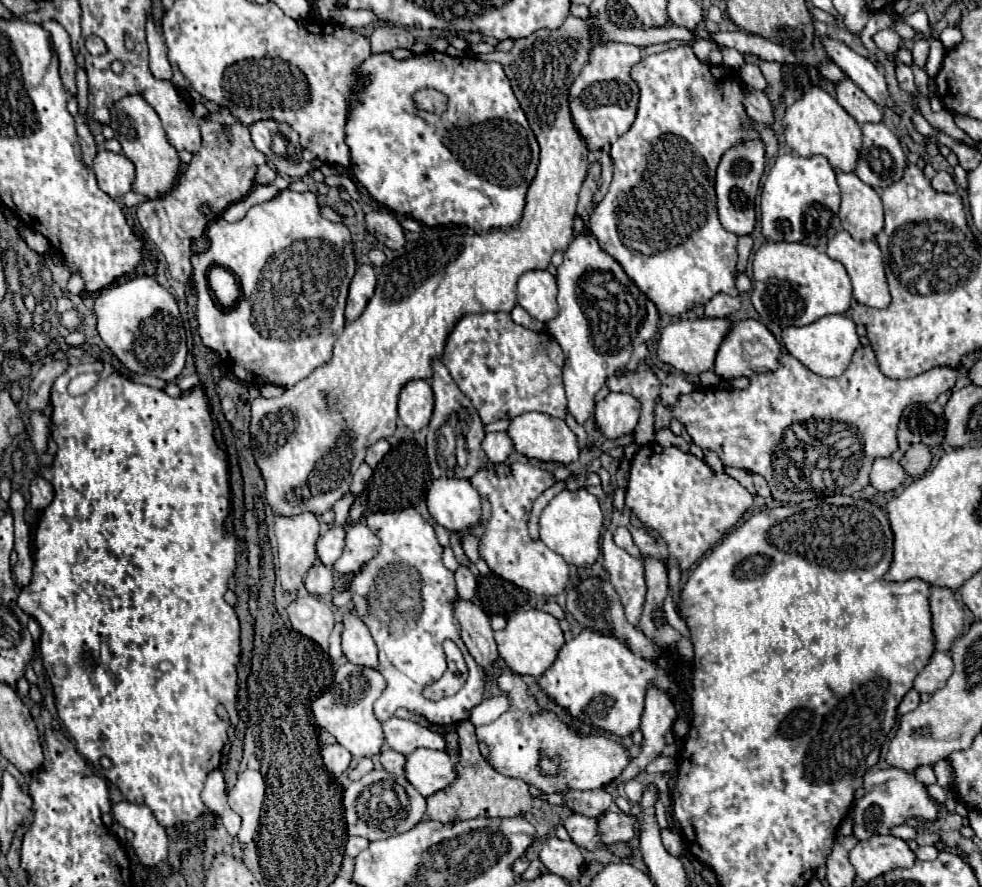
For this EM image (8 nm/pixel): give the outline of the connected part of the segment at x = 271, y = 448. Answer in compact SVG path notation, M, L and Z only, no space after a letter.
M569 15L563 25L559 29L539 29L535 33L531 33L529 37L523 37L523 39L515 39L515 45L511 51L507 53L501 53L501 51L493 51L493 53L487 53L487 55L481 55L483 61L497 61L503 65L505 69L505 75L509 77L511 81L511 89L517 97L517 101L521 103L521 109L525 111L527 115L527 121L539 141L539 147L541 147L541 155L539 155L539 167L537 167L537 173L527 189L527 195L525 195L525 209L523 209L523 215L521 215L521 221L517 227L507 227L507 229L493 229L491 233L487 235L453 235L453 237L447 237L447 239L441 239L439 243L435 245L423 245L423 247L415 247L413 251L409 251L407 255L401 255L397 259L393 259L391 263L385 263L381 275L379 275L379 283L377 283L377 289L375 289L375 295L371 297L369 305L365 307L363 315L353 321L353 323L347 323L343 333L337 337L337 343L335 343L335 349L333 349L333 359L331 363L327 363L325 367L317 367L309 377L305 377L303 381L299 381L297 385L289 387L283 391L283 395L279 397L273 397L273 399L265 399L265 397L257 397L253 403L251 403L251 451L253 451L253 457L255 457L255 463L261 471L261 477L265 481L265 497L267 497L267 503L269 507L273 509L275 515L283 515L283 517L295 517L295 515L301 515L301 513L313 513L317 517L321 517L327 509L331 509L335 505L337 499L341 499L343 493L349 491L349 485L351 485L351 479L353 479L353 473L351 469L357 469L363 459L365 459L365 451L369 445L377 443L379 439L385 439L385 437L391 437L397 429L397 401L399 401L399 393L401 389L405 387L405 383L413 381L413 379L431 379L433 377L433 369L431 369L431 361L433 359L441 359L443 355L443 349L445 349L445 341L447 341L447 335L453 331L455 323L465 317L465 315L471 315L471 313L497 313L497 311L511 311L515 305L517 305L517 279L531 271L531 269L547 269L549 263L551 263L551 257L555 251L561 251L561 249L567 249L567 245L571 243L573 239L573 219L577 215L577 195L579 195L579 189L581 189L581 183L585 181L587 177L587 169L589 169L589 161L587 161L587 143L585 139L581 137L577 125L573 123L573 117L571 117L571 111L569 111L569 87L573 85L575 77L581 73L581 69L589 63L589 51L593 47L593 41L599 41L601 39L601 31L597 29L597 17L591 15L587 19L577 19L573 15Z

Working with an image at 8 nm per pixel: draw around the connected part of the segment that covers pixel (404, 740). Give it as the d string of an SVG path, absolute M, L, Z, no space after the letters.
M393 717L387 723L383 723L383 731L387 745L403 755L413 753L419 747L445 749L445 737L439 731L427 729L415 721Z

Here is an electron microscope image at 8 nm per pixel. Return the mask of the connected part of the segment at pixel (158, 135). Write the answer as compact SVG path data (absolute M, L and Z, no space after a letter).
M129 95L115 103L115 107L111 111L109 125L115 131L115 139L123 147L123 155L127 155L137 169L133 189L139 195L145 195L149 199L157 199L157 197L169 193L177 181L179 171L181 171L179 169L181 161L179 161L175 147L167 141L157 113L139 95Z

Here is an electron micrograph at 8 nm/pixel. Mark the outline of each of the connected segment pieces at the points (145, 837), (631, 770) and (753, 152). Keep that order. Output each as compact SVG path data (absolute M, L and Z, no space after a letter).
M121 801L113 807L113 815L119 825L135 833L133 849L143 867L151 869L167 859L167 833L151 815L151 811L147 811L147 807Z
M649 687L639 727L639 731L643 733L641 753L627 765L627 769L619 775L619 779L615 779L615 783L605 787L609 793L615 793L619 783L637 777L637 773L641 773L651 761L661 755L661 751L665 749L665 735L671 731L675 717L677 709L673 707L673 701L657 687Z
M747 139L727 149L721 157L715 177L717 207L723 227L735 235L749 235L755 227L755 197L759 191L759 181L765 171L765 143L761 139Z

